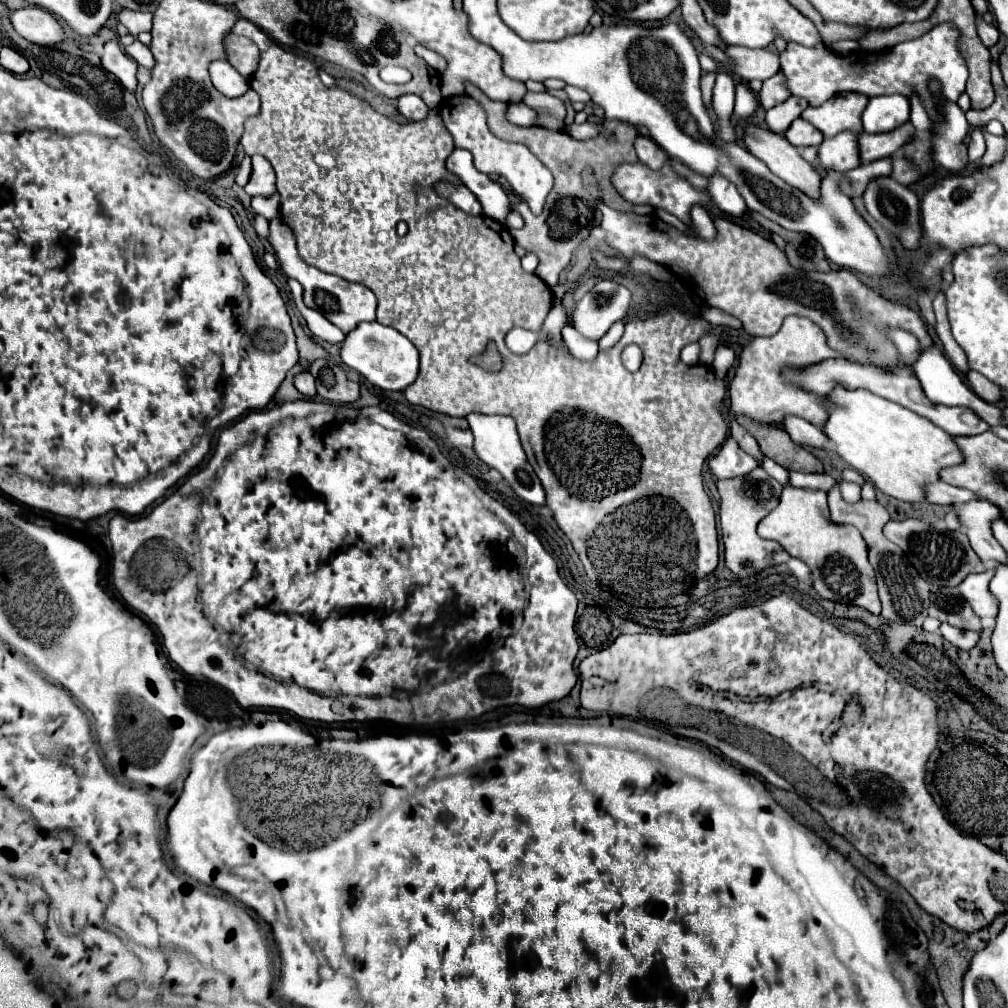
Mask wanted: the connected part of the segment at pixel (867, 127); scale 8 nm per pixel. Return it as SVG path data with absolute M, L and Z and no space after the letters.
M885 95L871 97L863 113L863 131L867 133L887 133L909 121L909 99L905 95Z

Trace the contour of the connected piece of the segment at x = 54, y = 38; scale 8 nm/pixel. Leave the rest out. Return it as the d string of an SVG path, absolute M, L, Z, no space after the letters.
M25 7L11 13L15 31L37 45L57 45L65 39L65 31L59 21L41 7Z

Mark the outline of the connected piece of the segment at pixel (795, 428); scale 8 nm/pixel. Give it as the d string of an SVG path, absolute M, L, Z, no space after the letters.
M787 417L783 421L783 427L787 429L789 437L799 445L809 445L809 447L819 447L819 449L831 447L823 429L805 421L805 419L801 419L801 417Z

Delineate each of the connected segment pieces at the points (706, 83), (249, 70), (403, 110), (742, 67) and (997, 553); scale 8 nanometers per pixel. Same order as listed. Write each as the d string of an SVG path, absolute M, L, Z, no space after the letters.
M703 73L701 77L701 91L703 91L703 101L705 107L711 107L711 85L715 83L715 73Z
M229 33L224 38L227 61L244 77L250 77L258 68L260 51L250 39L234 38Z
M403 95L403 97L399 97L399 107L397 109L409 121L421 121L429 113L429 107L425 105L425 101L419 95Z
M729 47L725 53L737 61L735 67L727 67L727 69L745 81L751 81L751 79L765 81L773 77L781 67L779 57L775 55L775 51L769 51L769 49Z
M971 501L969 505L953 509L959 509L959 517L963 517L963 531L981 561L987 567L991 567L991 563L1007 563L1005 549L991 533L991 517L999 517L1001 511L989 501Z

